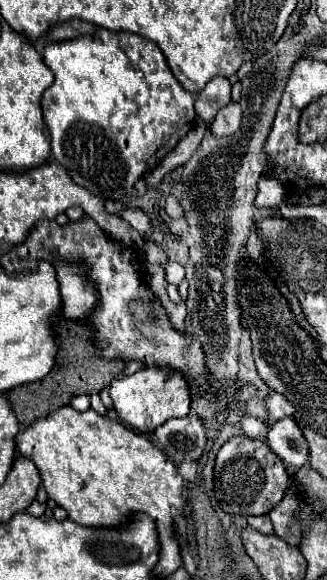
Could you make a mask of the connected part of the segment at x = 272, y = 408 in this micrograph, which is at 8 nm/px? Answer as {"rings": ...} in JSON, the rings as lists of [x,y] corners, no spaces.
{"rings":[[[270,392],[264,398],[264,406],[268,410],[268,418],[270,420],[280,420],[284,416],[292,416],[292,404],[288,404],[288,400],[284,400],[284,396]]]}

